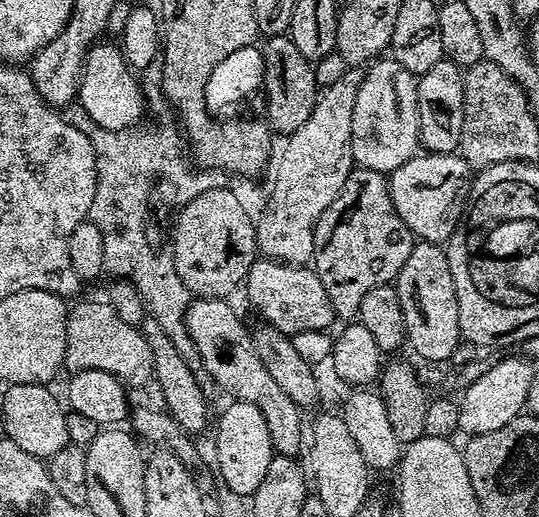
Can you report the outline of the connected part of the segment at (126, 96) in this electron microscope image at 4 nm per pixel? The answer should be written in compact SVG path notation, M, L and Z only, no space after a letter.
M105 43L90 47L89 55L85 57L85 71L77 86L77 100L82 110L89 115L90 125L112 132L124 128L132 130L142 123L141 115L145 112L147 101L141 93L138 77L125 61L125 53L116 43Z

